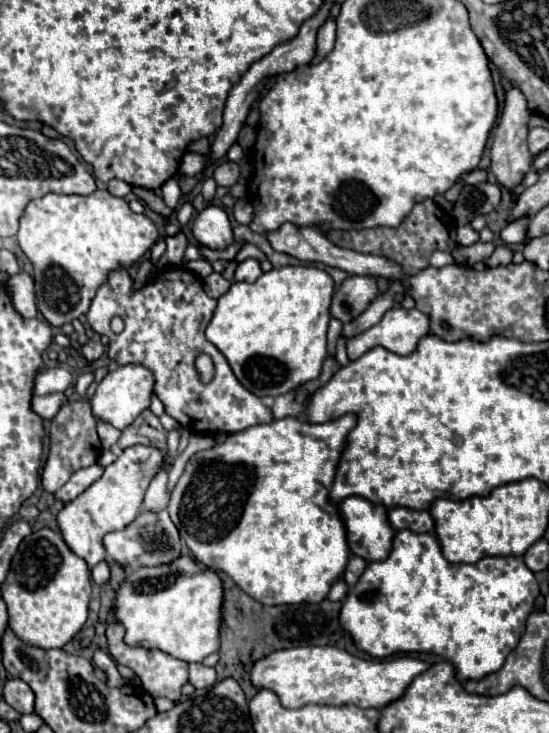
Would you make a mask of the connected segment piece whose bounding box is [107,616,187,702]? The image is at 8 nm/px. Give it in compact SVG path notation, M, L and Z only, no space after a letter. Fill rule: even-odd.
M109 616L107 622L109 622L107 642L109 642L109 650L111 650L111 656L115 658L115 662L131 668L141 678L141 686L145 688L145 692L149 692L153 698L169 698L169 700L177 702L181 696L181 686L187 682L187 662L177 660L161 650L131 648L123 642L123 626L117 624L117 620L113 616Z

